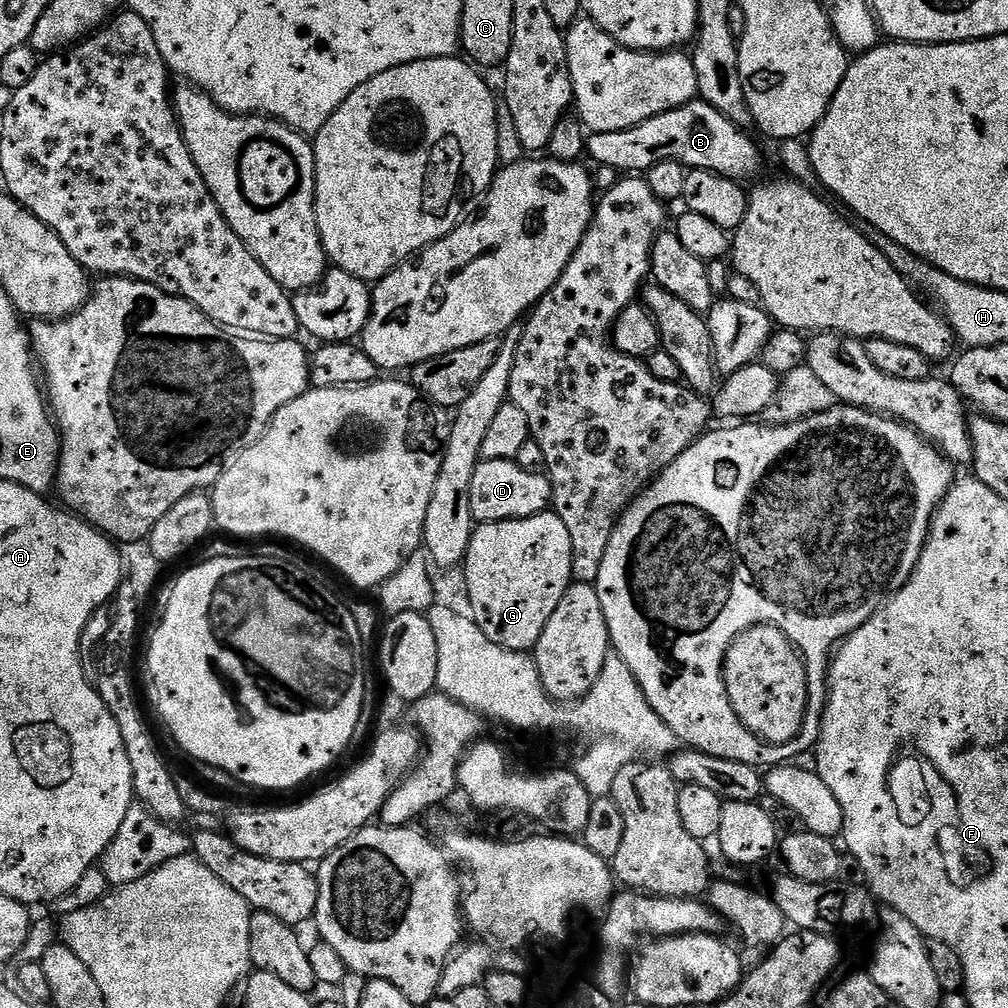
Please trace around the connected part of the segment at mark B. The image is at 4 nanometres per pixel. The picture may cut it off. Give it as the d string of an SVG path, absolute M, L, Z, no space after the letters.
M694 99L686 106L670 110L666 114L658 114L638 126L630 126L626 130L614 130L613 132L593 132L586 140L587 159L593 160L593 165L610 166L621 174L646 174L658 162L678 162L688 170L701 172L713 172L719 176L725 176L737 182L744 180L755 181L760 172L760 148L747 136L745 129L739 124L730 122L714 106L710 106L705 100Z

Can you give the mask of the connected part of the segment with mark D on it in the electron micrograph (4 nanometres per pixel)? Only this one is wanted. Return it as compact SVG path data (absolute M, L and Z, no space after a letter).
M481 460L470 481L470 510L477 525L521 520L549 511L552 484L544 472L522 470L515 460Z

